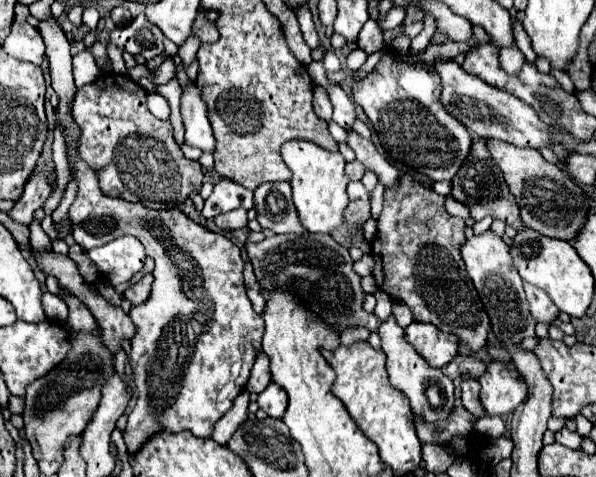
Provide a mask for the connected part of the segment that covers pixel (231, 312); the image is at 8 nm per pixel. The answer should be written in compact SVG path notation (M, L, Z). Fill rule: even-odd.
M48 18L46 22L38 24L38 30L46 42L46 54L50 62L50 74L52 74L52 88L58 94L58 106L56 106L56 118L64 132L68 158L72 160L74 168L74 180L78 184L76 198L70 206L70 222L72 222L72 236L74 242L80 244L84 250L92 250L94 246L102 246L104 242L110 242L112 238L130 234L136 236L150 258L154 258L154 282L150 296L146 302L130 308L130 318L134 320L138 332L132 340L130 350L130 364L134 368L134 386L138 392L136 406L128 414L128 424L124 430L124 440L134 454L140 450L140 446L158 430L190 430L198 438L210 438L214 432L214 424L228 412L234 398L244 390L252 364L256 356L260 354L260 338L264 334L264 320L260 314L254 312L242 278L244 262L240 258L240 248L232 244L226 236L214 234L196 222L192 222L186 214L182 214L178 208L172 210L150 210L142 204L108 198L102 194L98 186L98 178L94 176L94 168L90 168L78 154L78 140L80 140L80 126L72 118L72 102L76 94L74 78L72 78L72 56L70 56L70 42L66 40L60 24L56 18ZM160 224L162 236L154 236L152 228Z

